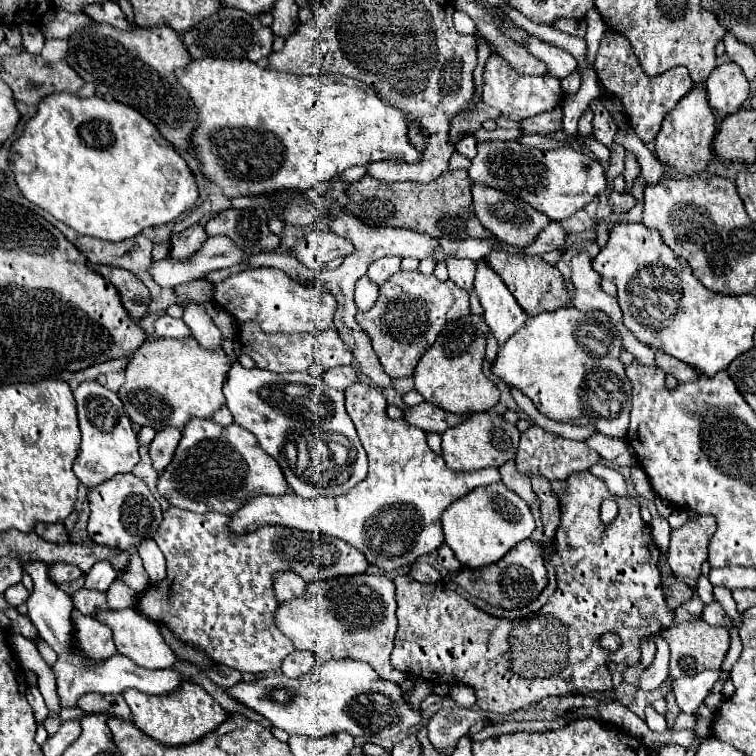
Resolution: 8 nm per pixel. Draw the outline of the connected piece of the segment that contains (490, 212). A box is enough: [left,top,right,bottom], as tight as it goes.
[471,183,549,247]

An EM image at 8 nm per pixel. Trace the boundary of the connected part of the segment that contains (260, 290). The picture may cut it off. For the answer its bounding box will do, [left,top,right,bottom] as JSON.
[215,267,337,335]

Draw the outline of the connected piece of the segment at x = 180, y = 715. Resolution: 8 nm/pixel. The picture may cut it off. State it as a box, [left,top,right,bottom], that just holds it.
[123,683,225,747]

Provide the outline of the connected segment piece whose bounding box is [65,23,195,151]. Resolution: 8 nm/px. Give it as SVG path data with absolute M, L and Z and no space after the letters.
M91 23L83 31L71 33L67 41L69 51L65 61L83 81L95 85L99 97L115 99L137 109L167 141L179 149L189 149L187 139L193 127L195 111L187 91L177 83L173 71L189 65L191 57L171 27L117 29L103 23Z

